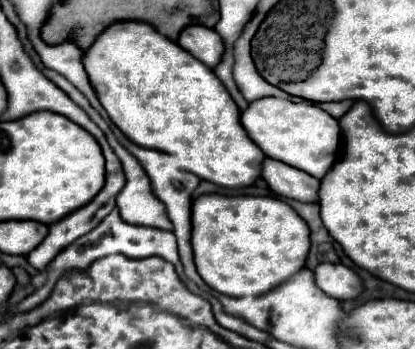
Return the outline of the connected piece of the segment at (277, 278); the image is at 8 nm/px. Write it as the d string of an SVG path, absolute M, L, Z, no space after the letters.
M206 194L192 204L192 248L202 280L232 298L262 296L306 266L308 224L282 200L270 196Z

